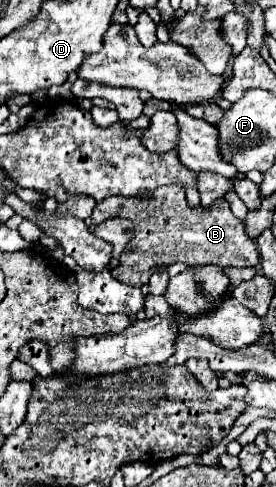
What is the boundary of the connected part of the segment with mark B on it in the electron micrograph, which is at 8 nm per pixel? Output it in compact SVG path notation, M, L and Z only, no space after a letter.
M166 185L164 189L156 189L156 197L148 197L144 201L142 197L110 197L108 201L102 201L96 205L92 213L92 223L102 223L108 217L126 217L132 223L136 223L134 237L130 245L126 245L126 251L120 257L120 265L112 269L112 277L116 277L122 283L142 287L144 279L150 275L150 271L158 265L172 265L172 263L186 263L186 265L220 265L220 267L256 267L260 263L260 253L256 247L256 241L248 237L246 225L242 219L234 217L230 211L228 201L216 201L216 205L210 209L210 213L204 213L202 207L192 209L186 203L184 189L178 185Z

